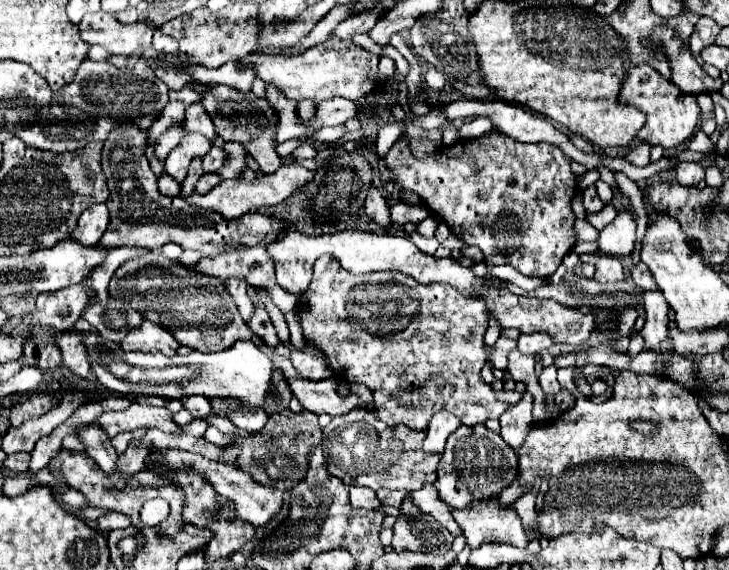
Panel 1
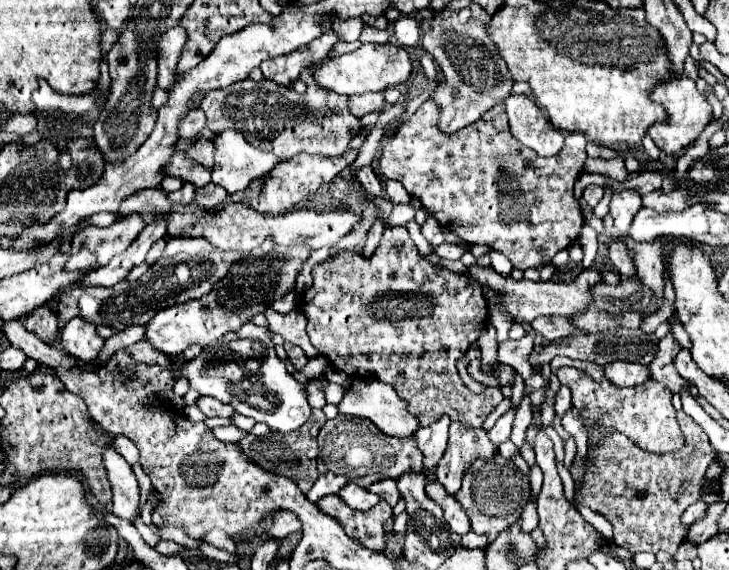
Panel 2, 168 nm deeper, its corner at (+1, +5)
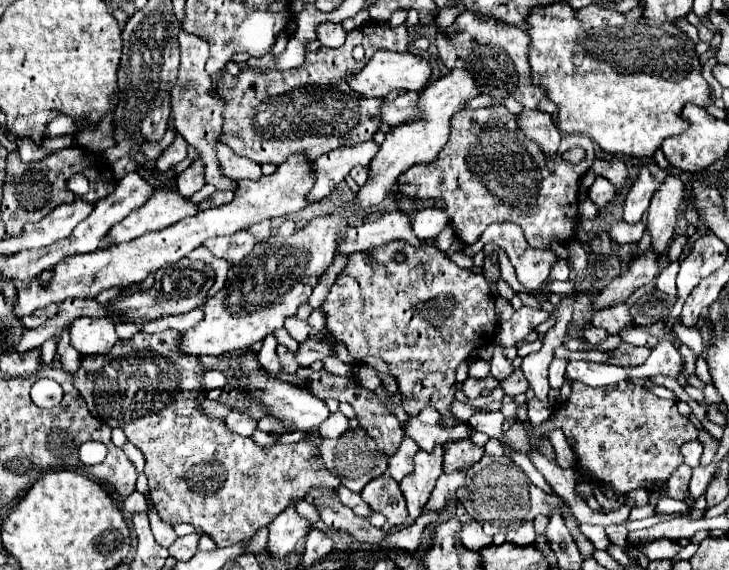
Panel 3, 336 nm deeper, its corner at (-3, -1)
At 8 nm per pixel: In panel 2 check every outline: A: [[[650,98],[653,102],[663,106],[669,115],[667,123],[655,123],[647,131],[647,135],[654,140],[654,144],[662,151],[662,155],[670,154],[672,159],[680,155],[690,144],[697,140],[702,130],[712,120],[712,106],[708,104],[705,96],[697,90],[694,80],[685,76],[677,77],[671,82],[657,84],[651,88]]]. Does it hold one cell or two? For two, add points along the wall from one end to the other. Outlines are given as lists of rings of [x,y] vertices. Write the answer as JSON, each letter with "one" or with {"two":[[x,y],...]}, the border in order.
{"A":"one"}

